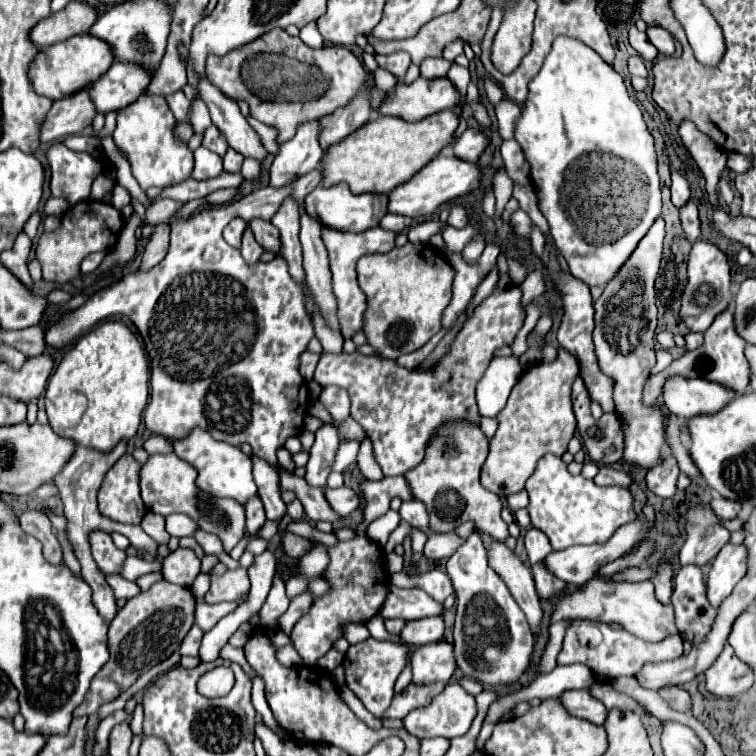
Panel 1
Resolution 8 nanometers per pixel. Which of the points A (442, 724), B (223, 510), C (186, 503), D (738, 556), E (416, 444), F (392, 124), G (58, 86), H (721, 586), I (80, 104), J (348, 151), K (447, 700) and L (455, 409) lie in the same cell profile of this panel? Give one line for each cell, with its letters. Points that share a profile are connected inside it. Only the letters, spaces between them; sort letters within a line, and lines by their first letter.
A K
B C
D H
E L
F J
G
I

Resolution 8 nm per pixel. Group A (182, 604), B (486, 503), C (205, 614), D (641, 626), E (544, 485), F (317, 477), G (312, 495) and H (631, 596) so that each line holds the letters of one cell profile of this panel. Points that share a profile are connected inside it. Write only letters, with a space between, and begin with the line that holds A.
A
B
C
D H
E
F
G

